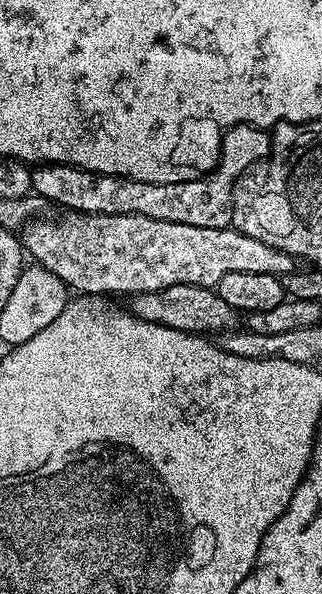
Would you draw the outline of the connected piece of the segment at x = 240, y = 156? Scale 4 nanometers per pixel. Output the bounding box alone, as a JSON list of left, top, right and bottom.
[32,124,271,228]

